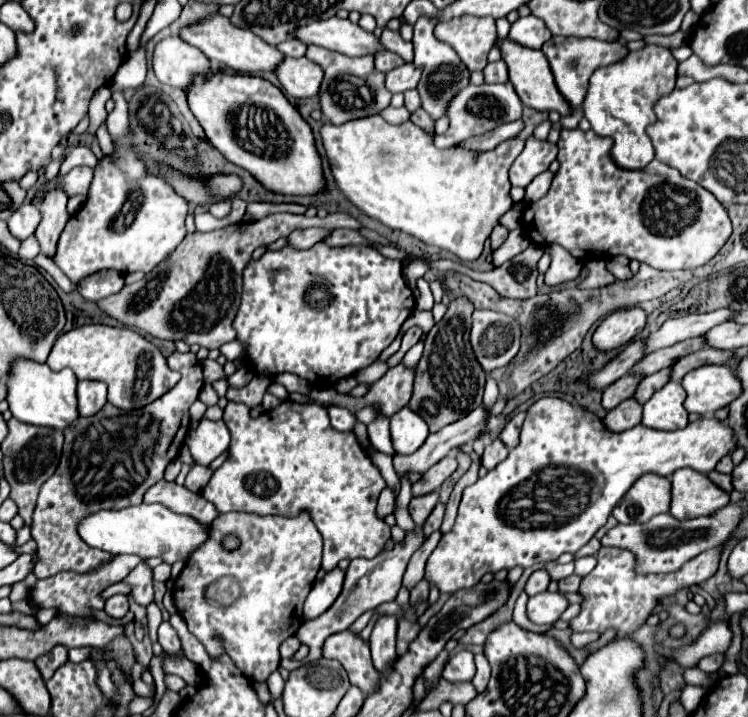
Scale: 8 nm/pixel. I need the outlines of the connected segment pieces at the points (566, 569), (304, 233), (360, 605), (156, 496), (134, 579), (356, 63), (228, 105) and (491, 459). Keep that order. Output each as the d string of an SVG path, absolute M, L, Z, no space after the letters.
M549 562L547 566L547 572L551 574L553 580L561 580L561 578L567 578L573 574L573 564L557 564L557 562Z
M307 228L307 230L295 230L291 236L289 236L289 246L295 248L295 250L305 250L305 248L311 248L315 246L317 242L321 242L325 236L329 234L329 230L323 230L323 228Z
M415 526L415 530L407 532L403 542L393 542L393 548L389 550L383 550L377 558L357 558L357 560L351 560L347 572L345 572L345 584L343 584L343 590L339 594L339 598L335 600L335 604L325 612L321 614L319 618L315 620L305 620L301 624L301 628L297 630L297 638L301 642L307 642L309 646L309 654L302 661L284 661L284 668L293 671L303 664L309 664L313 660L319 660L322 657L323 642L327 636L335 634L335 632L343 632L347 630L361 614L369 612L369 610L375 610L379 604L383 602L391 602L397 598L397 592L401 588L401 580L403 580L403 574L407 570L407 564L411 560L411 556L423 546L425 542L425 534L423 534L423 526Z
M159 480L157 484L153 484L145 492L143 502L145 504L155 504L155 502L165 504L173 512L195 516L199 522L213 522L219 516L217 508L213 508L199 492L191 492L185 486L179 486L167 480Z
M143 562L137 564L137 568L133 568L123 582L131 586L131 596L137 604L147 606L153 602L153 578L149 566L145 566Z
M313 44L307 46L305 56L309 60L317 62L325 72L321 92L319 92L319 100L321 100L321 110L329 122L345 124L345 122L355 120L355 118L379 114L383 108L389 106L391 94L385 90L385 84L383 84L385 74L381 74L373 68L373 56L351 58L345 54L329 52L329 50L325 50L321 46L313 46Z
M215 72L209 80L197 78L187 90L189 108L203 126L209 142L233 164L249 170L259 184L269 192L283 196L313 196L327 190L327 180L323 176L323 160L315 146L315 136L311 126L303 120L299 110L285 98L285 94L263 80L261 76L247 74L223 74Z
M497 438L497 440L491 440L487 446L485 446L485 452L483 452L483 466L487 468L487 470L491 470L491 468L495 468L501 460L505 460L505 456L507 456L507 446Z

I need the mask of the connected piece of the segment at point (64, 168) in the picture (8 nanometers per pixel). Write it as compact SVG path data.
M75 144L71 148L71 152L67 154L65 162L61 164L61 172L69 172L69 168L77 168L77 166L95 166L97 164L97 156L93 154L91 146L87 144Z

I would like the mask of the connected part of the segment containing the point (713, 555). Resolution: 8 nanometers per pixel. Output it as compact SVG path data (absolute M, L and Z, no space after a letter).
M721 544L721 548L713 548L709 552L703 552L701 556L695 556L693 560L689 560L689 564L683 564L677 572L639 574L637 560L629 550L601 546L601 550L597 552L597 566L581 580L579 586L579 594L583 598L581 612L569 622L569 628L573 632L599 632L599 634L605 634L609 628L613 628L617 632L617 638L635 634L653 614L661 598L673 596L683 588L693 588L709 580L719 568L723 548L725 544Z

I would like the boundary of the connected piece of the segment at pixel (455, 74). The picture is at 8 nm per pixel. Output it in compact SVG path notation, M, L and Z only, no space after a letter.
M419 18L413 26L413 46L415 46L415 60L413 64L417 64L417 68L423 70L421 80L419 80L419 96L421 96L421 106L423 110L433 118L439 120L441 116L445 116L445 104L449 104L449 100L453 100L453 96L465 88L469 84L469 70L463 66L463 62L459 60L459 56L455 54L455 50L443 42L439 42L433 36L433 28L435 22L429 18Z

